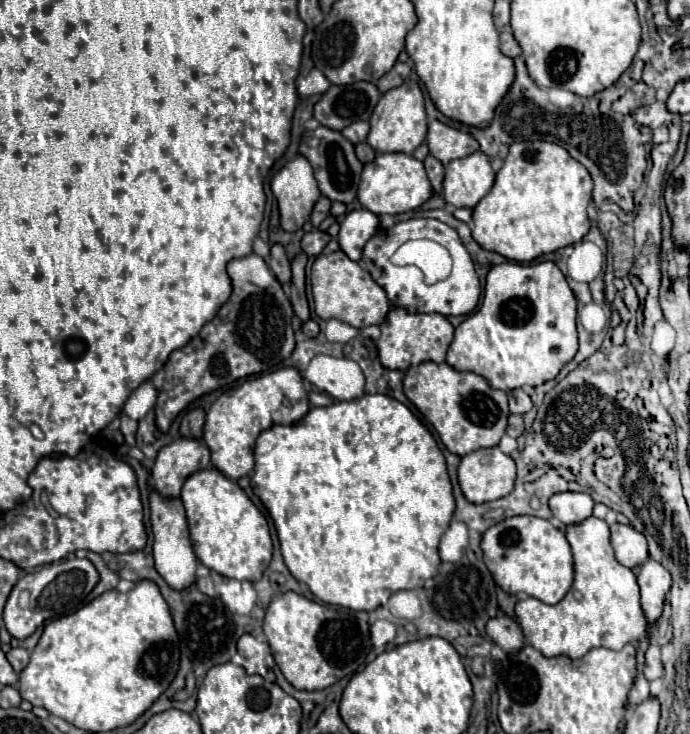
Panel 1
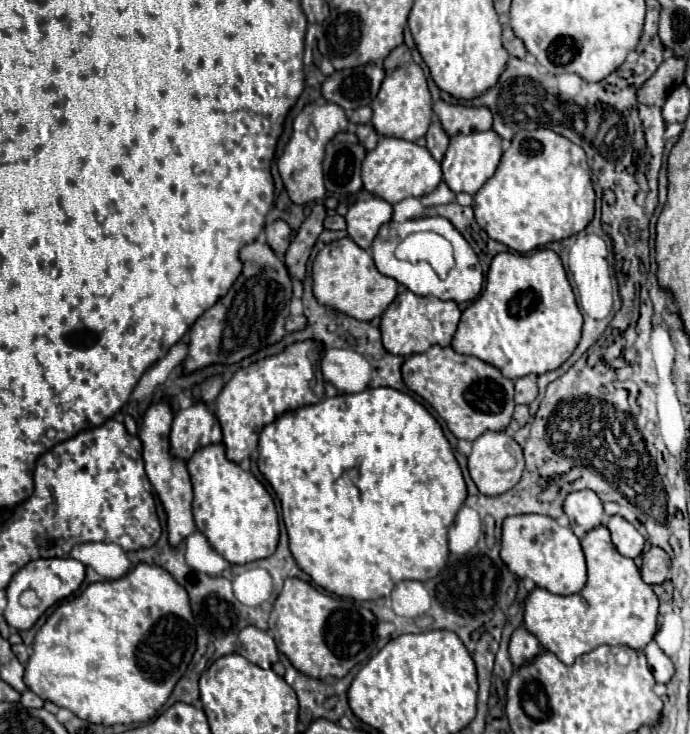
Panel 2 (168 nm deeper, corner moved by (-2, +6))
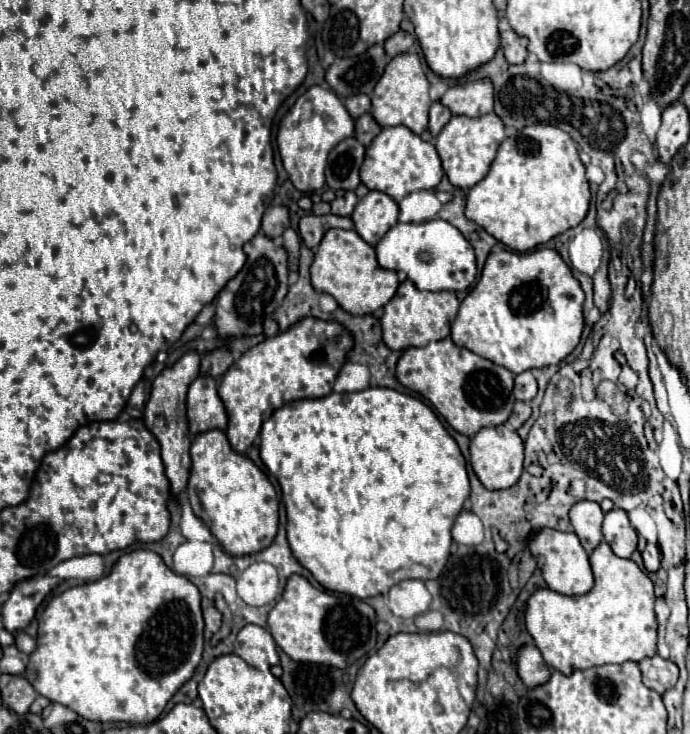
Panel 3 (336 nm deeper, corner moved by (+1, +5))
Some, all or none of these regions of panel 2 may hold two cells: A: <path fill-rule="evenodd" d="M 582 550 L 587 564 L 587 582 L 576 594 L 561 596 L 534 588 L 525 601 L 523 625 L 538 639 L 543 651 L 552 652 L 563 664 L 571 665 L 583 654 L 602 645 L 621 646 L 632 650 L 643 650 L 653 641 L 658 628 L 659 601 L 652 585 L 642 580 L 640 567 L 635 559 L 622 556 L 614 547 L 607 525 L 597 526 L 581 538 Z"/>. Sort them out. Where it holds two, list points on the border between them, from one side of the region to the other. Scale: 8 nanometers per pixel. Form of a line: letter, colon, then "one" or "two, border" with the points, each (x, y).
A: one

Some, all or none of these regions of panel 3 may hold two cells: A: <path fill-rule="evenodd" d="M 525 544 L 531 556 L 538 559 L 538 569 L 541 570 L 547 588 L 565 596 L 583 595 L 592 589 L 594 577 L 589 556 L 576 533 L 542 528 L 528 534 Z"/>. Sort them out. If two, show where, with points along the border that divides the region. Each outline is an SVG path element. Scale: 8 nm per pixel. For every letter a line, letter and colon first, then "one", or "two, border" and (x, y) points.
A: one

